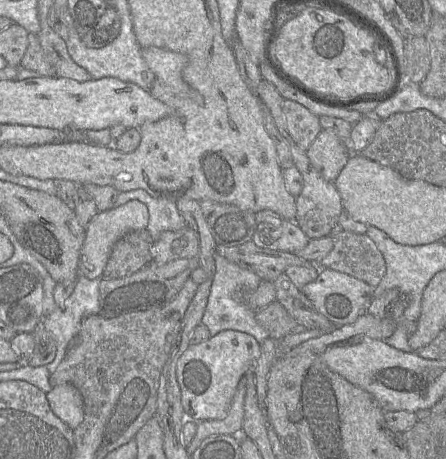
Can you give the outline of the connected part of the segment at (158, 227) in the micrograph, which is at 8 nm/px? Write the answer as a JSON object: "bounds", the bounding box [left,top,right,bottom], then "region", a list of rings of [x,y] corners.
{"bounds":[114,189,188,240],"region":[[[143,189],[119,192],[114,208],[130,200],[139,200],[147,206],[149,221],[146,229],[154,240],[157,240],[165,231],[176,231],[188,226],[173,201],[151,196]]]}

